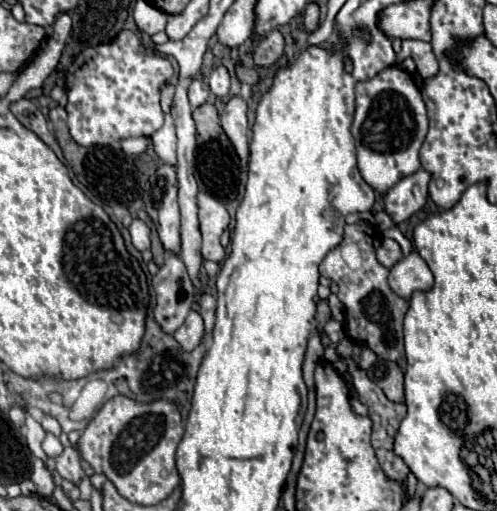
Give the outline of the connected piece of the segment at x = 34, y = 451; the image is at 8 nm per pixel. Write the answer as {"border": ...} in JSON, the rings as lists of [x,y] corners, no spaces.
{"border":[[[26,415],[26,425],[27,425],[27,433],[26,433],[26,444],[30,451],[30,453],[34,457],[38,457],[38,459],[42,459],[44,461],[44,465],[46,465],[46,453],[42,451],[42,439],[44,439],[44,435],[46,435],[46,431],[42,429],[42,425],[40,423],[36,423],[30,415]]]}

